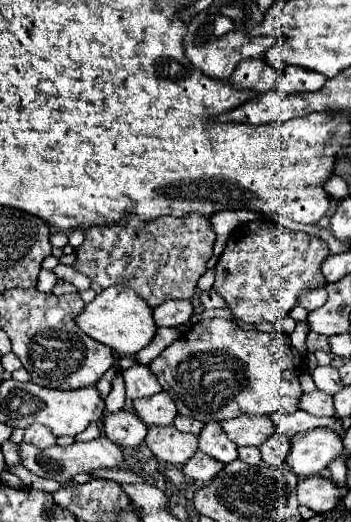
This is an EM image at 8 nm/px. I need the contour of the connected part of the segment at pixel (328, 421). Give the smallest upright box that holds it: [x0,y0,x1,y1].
[271,410,335,438]

